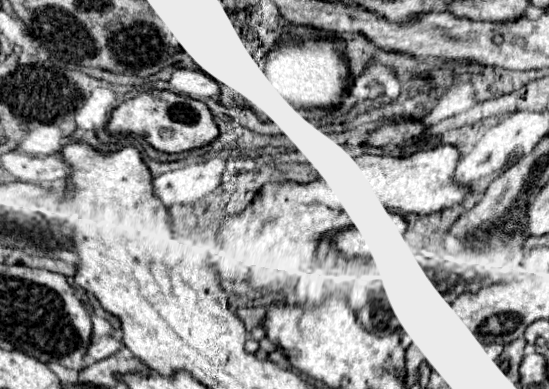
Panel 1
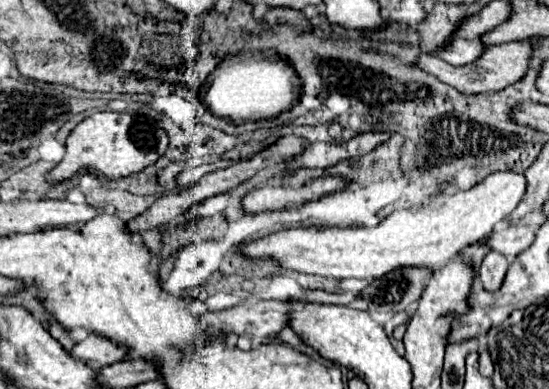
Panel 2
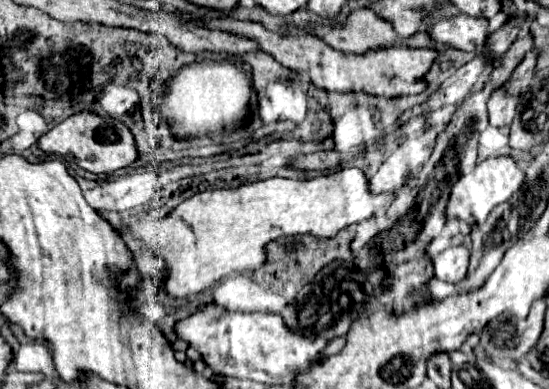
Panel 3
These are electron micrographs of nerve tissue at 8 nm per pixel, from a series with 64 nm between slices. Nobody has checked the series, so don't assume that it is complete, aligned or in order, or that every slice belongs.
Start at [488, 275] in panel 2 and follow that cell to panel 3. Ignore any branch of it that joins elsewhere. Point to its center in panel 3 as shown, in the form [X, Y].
[454, 265]

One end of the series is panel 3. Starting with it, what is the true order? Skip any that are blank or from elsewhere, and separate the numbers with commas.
3, 1, 2

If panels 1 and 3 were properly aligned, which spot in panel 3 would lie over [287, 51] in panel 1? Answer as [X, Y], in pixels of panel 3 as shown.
[188, 86]

